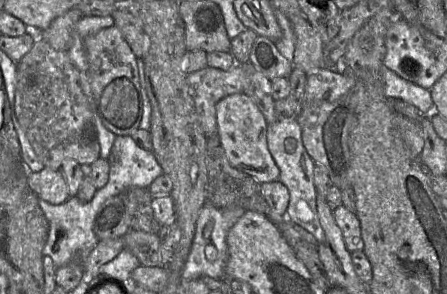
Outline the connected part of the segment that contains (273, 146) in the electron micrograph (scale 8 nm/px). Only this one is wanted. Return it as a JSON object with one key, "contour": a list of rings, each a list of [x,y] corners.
{"contour":[[[297,116],[276,120],[268,124],[267,144],[270,154],[280,170],[278,181],[282,182],[289,190],[287,219],[310,232],[318,244],[324,244],[325,233],[320,224],[316,206],[317,192],[314,186],[314,167],[316,164],[303,145],[301,126]]]}

